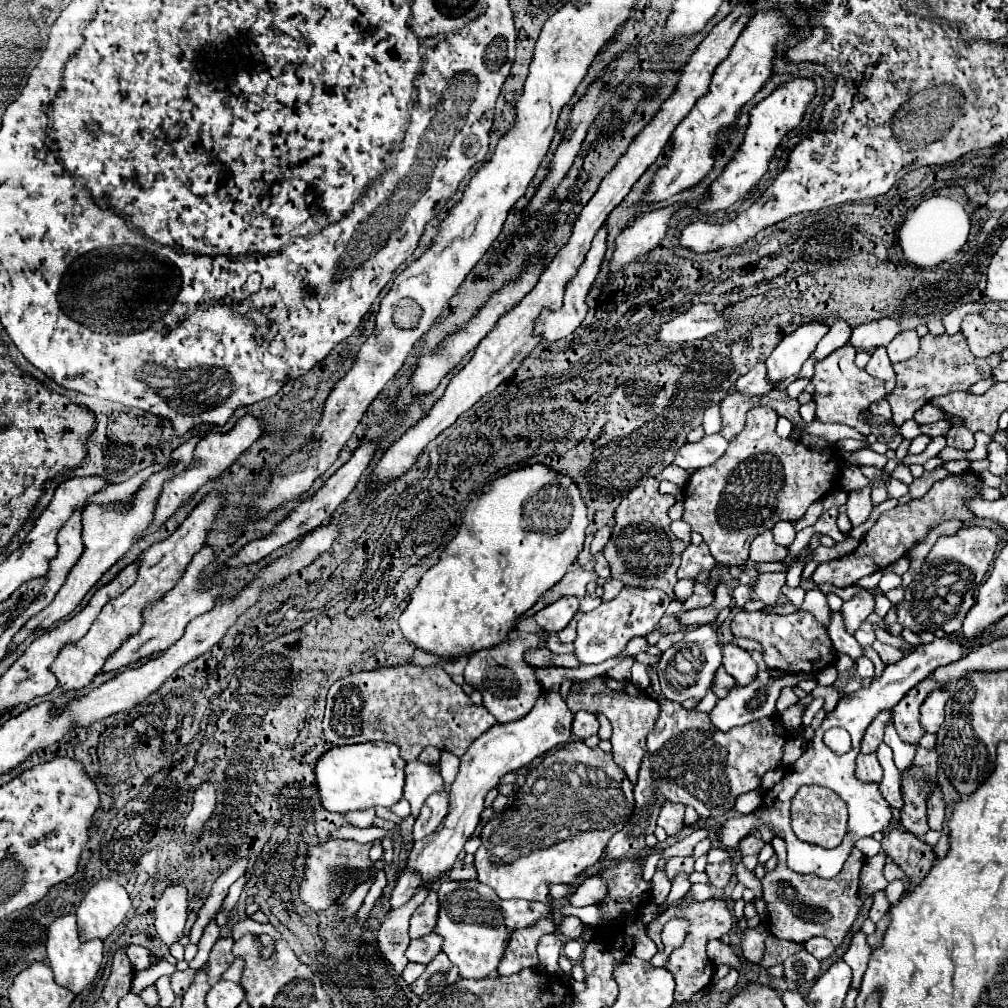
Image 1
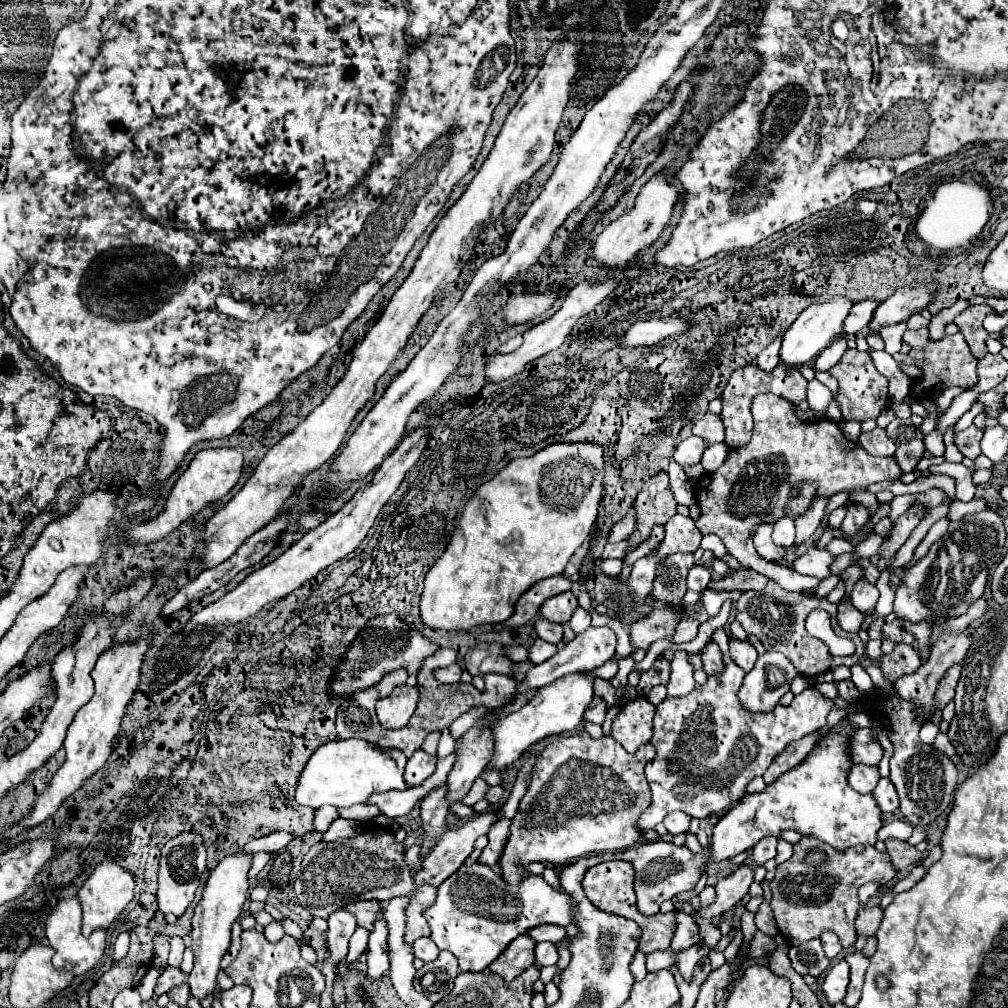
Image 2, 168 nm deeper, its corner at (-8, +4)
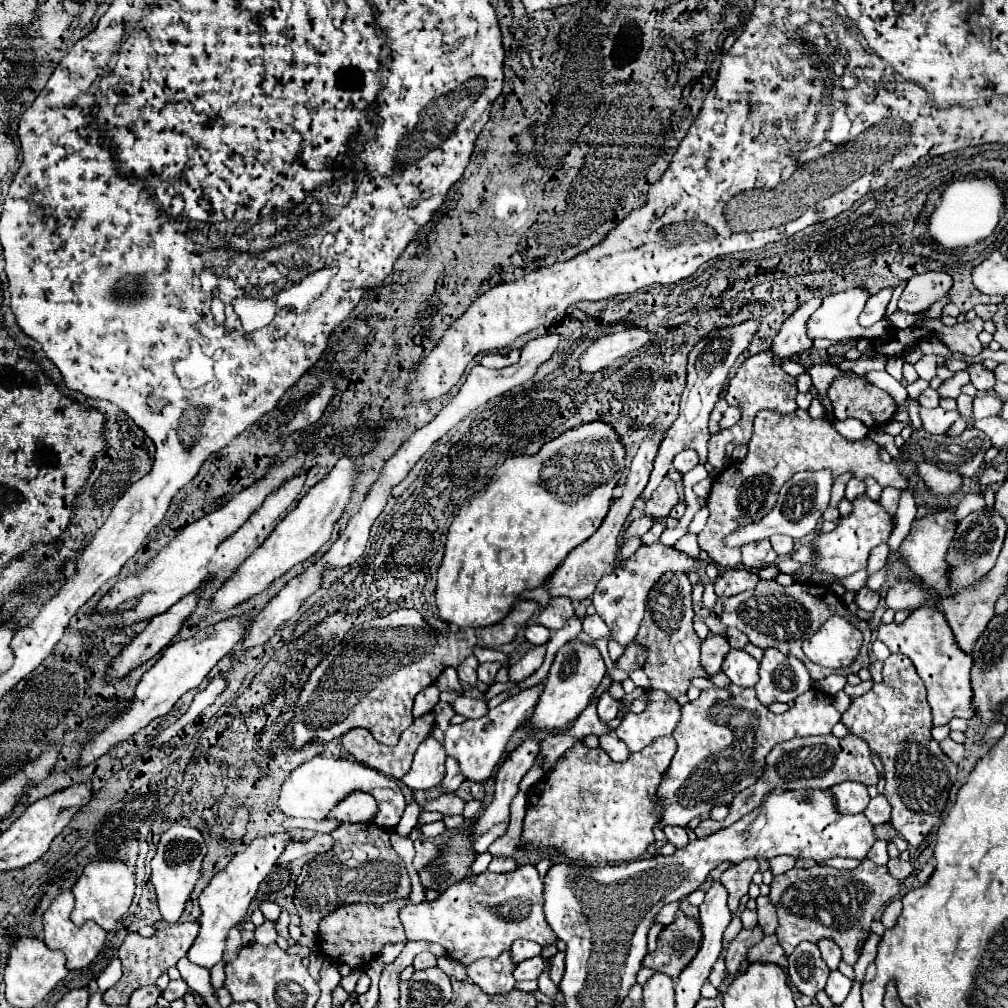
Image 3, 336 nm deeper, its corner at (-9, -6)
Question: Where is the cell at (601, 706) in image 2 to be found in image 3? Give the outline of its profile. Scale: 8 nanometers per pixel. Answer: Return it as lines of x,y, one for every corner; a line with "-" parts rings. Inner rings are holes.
603,692
599,696
599,702
597,702
597,714
601,720
613,720
619,712
619,702
615,698
611,698
609,692

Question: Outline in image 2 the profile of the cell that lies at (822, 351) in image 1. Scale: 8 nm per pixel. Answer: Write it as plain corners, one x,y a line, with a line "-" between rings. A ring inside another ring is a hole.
864,300
864,302
854,304
848,318
844,320
844,334
852,336
852,334
860,332
862,328
866,328
876,306
878,306
878,302
874,302
874,300

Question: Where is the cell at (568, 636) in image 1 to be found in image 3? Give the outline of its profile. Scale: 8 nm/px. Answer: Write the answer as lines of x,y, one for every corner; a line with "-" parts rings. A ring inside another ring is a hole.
597,614
587,616
587,618
583,620
583,632
585,632
585,634
589,634
593,640
609,638
609,634
611,634
609,626
607,626
607,624
603,622
603,618
601,618
601,616
597,616

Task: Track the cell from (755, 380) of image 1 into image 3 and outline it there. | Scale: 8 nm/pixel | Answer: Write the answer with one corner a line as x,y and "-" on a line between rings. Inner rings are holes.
811,298
803,302
781,326
779,334
773,340
773,352
775,352
775,362
781,364
783,358
795,356
803,350
809,350
813,346
813,340
807,336
807,320
811,312
815,312
821,306
821,298

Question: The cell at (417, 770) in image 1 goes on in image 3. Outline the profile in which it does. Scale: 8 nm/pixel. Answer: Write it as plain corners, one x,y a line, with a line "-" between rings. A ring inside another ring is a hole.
429,736
417,748
413,766
401,780
413,790
435,788
445,776
445,758
447,752
443,744
437,742
433,736

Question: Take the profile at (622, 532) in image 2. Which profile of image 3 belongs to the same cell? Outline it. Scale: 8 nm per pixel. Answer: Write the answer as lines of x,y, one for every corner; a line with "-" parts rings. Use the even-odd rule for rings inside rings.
641,516
641,518
637,518
637,520
633,520
633,522
629,524
627,536
643,536
651,526
653,526
653,518

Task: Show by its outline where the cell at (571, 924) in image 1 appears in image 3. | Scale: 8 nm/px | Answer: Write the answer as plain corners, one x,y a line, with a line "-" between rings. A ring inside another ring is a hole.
517,940
515,944
511,944
509,954
511,954
511,962
513,964
519,964
519,962
523,962
527,958
539,956
541,954
541,946
539,944
531,944
527,940

